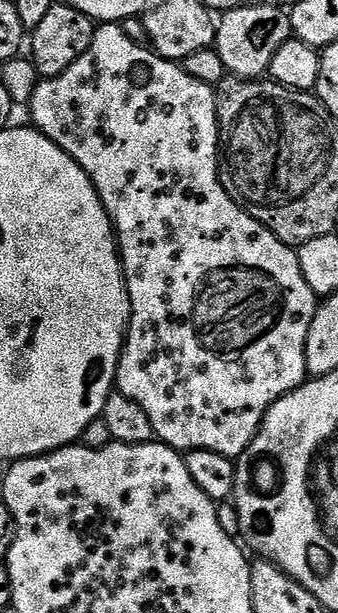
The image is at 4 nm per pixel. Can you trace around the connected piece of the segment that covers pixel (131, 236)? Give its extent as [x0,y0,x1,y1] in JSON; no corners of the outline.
[30,23,318,461]

